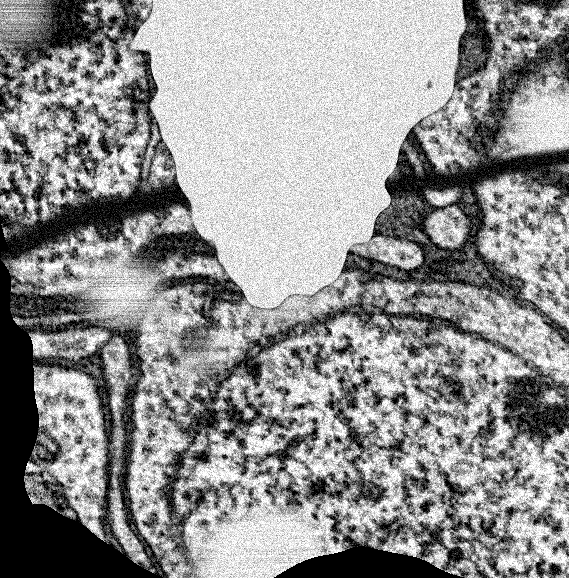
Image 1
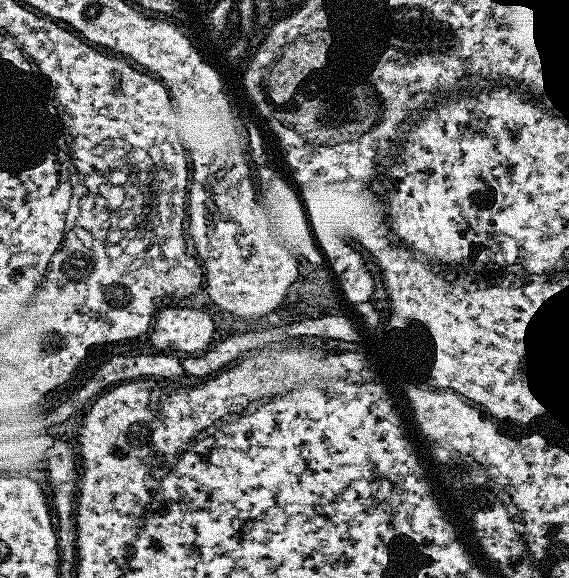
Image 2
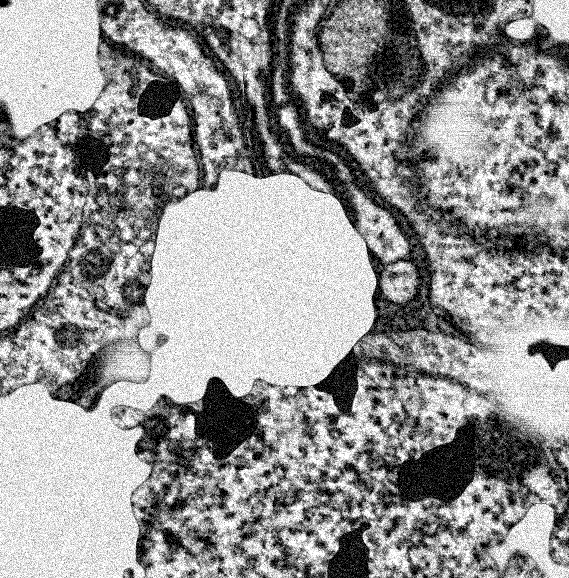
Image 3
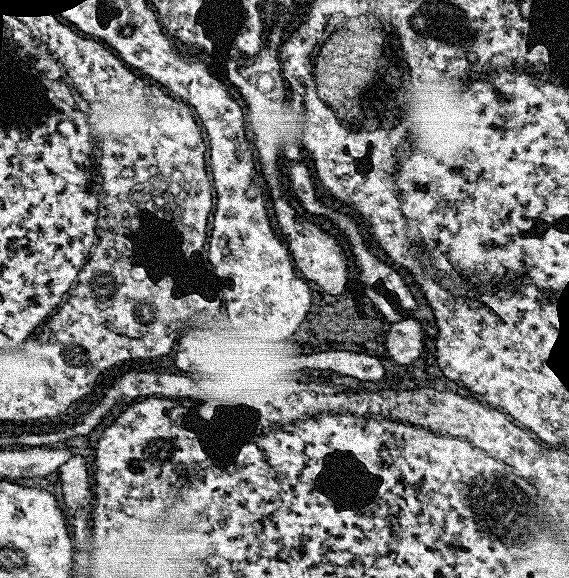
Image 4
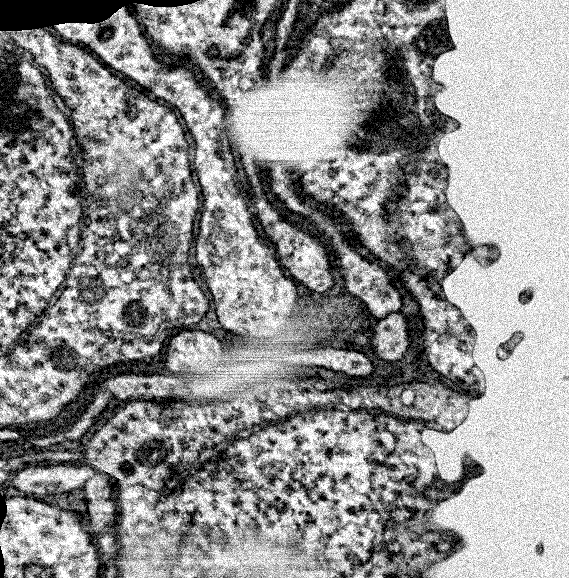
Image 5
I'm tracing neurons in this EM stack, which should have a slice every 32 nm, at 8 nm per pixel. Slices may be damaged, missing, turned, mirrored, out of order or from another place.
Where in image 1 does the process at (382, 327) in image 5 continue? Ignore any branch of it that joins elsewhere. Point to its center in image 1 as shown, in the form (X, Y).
(449, 228)

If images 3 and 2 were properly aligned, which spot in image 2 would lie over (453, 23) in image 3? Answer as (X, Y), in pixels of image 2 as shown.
(409, 61)

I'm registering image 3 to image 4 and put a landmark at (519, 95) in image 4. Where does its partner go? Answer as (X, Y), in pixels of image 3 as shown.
(526, 60)

